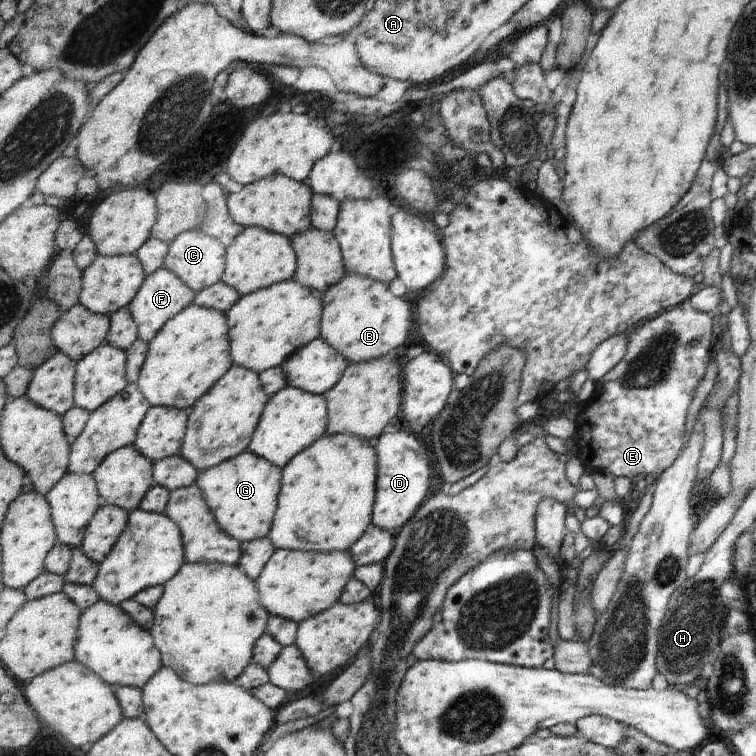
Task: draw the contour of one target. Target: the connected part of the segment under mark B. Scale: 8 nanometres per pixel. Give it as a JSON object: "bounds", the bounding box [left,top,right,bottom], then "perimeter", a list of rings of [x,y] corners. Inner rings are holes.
{"bounds":[321,272,411,364],"perimeter":[[[348,272],[339,285],[333,286],[324,295],[321,337],[333,346],[349,364],[383,359],[385,354],[389,354],[391,350],[397,351],[397,348],[401,348],[407,342],[409,332],[411,332],[411,306],[403,298],[397,298],[389,290],[389,286],[383,282]]]}

